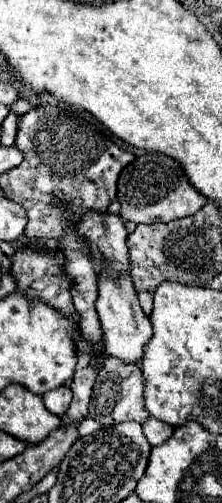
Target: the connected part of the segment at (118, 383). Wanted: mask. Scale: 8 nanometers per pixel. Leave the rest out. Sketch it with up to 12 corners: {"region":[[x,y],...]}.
{"region":[[106,357],[88,415],[102,425],[144,423],[140,363]]}

